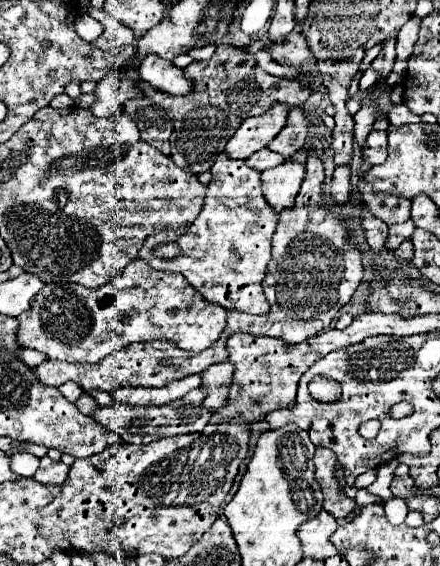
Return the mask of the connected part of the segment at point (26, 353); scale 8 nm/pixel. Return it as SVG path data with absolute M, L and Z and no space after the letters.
M23 348L23 354L19 354L19 358L23 358L23 362L25 362L25 364L29 364L29 368L35 368L37 364L43 364L45 360L49 360L43 352L27 350L27 348Z

